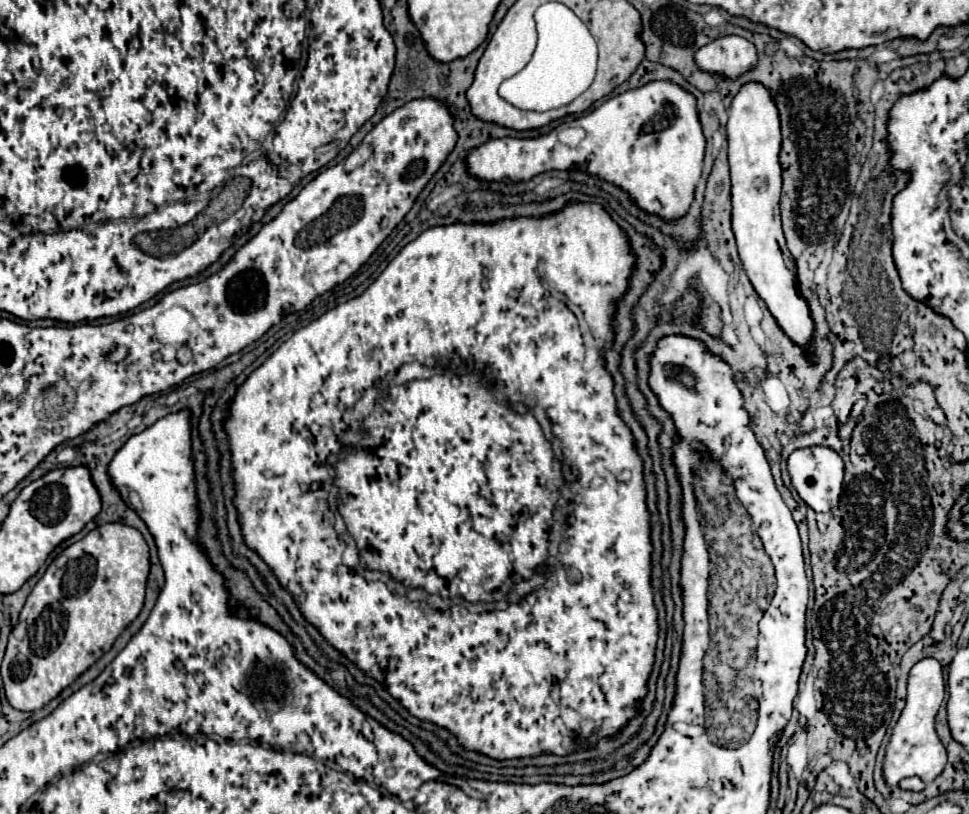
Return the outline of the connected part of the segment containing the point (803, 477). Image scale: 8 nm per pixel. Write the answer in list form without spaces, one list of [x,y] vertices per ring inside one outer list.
[[[827,446],[797,448],[787,458],[787,472],[791,478],[791,486],[809,508],[813,508],[815,512],[829,512],[833,506],[837,506],[843,488],[843,460],[837,452]]]

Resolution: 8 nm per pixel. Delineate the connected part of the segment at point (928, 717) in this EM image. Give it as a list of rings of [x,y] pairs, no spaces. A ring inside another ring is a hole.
[[[925,658],[917,662],[911,672],[909,672],[909,684],[907,684],[907,706],[901,712],[901,718],[897,720],[891,742],[887,746],[887,756],[885,756],[885,766],[883,774],[887,784],[895,786],[899,784],[905,790],[923,790],[927,782],[935,780],[947,762],[947,752],[945,746],[941,744],[937,732],[935,732],[935,714],[945,698],[945,682],[943,682],[943,672],[941,664],[933,658]],[[909,776],[919,776],[921,780],[903,780]]]

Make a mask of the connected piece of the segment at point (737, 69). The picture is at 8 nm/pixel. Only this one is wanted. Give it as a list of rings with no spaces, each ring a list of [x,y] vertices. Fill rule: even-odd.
[[[721,36],[697,48],[693,60],[705,74],[737,80],[757,66],[757,48],[741,36]]]

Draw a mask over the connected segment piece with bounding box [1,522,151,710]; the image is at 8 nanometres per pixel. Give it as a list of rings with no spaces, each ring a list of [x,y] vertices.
[[[109,522],[91,530],[85,538],[67,546],[49,564],[21,610],[19,626],[15,626],[15,630],[9,634],[7,652],[1,664],[5,696],[17,710],[37,710],[45,706],[79,674],[83,674],[111,650],[117,636],[137,618],[143,608],[149,568],[149,546],[143,534],[123,522]]]

